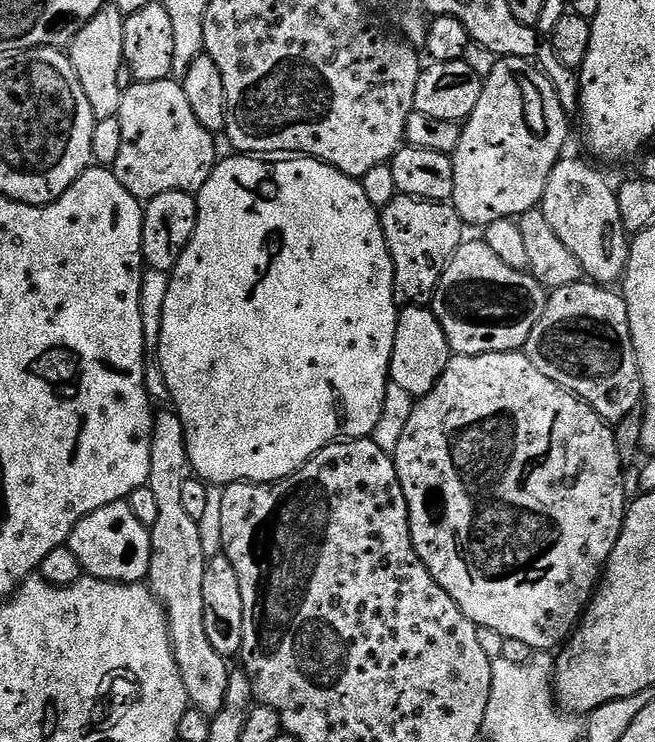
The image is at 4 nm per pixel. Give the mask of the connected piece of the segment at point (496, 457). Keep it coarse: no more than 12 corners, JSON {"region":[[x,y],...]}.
{"region":[[453,355],[394,459],[477,628],[559,649],[624,528],[615,431]]}

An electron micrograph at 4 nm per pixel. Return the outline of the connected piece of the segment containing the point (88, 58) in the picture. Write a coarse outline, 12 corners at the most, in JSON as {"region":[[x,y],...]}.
{"region":[[110,2],[66,55],[97,121],[120,114],[124,16]]}

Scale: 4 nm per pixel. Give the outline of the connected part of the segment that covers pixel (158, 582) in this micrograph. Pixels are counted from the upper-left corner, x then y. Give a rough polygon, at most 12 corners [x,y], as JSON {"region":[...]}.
{"region":[[175,411],[152,417],[158,518],[146,584],[168,615],[188,703],[224,705],[229,661],[202,610],[209,557],[186,514],[190,479]]}

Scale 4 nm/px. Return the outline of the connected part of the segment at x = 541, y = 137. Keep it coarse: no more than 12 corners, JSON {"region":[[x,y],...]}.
{"region":[[497,59],[451,155],[465,225],[539,205],[569,113]]}

